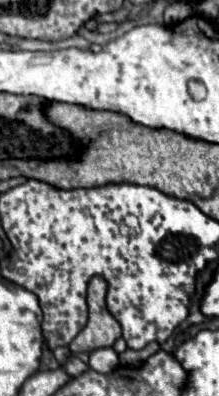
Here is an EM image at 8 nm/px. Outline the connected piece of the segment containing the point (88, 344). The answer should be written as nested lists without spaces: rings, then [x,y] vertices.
[[[93,276],[87,288],[87,304],[89,304],[89,322],[69,344],[71,352],[93,352],[97,348],[113,346],[113,342],[121,336],[119,322],[109,314],[105,306],[107,284],[101,276]]]

